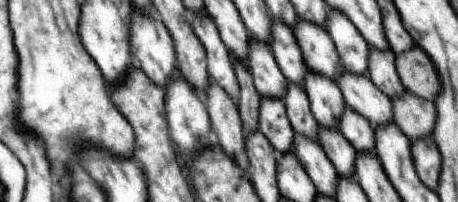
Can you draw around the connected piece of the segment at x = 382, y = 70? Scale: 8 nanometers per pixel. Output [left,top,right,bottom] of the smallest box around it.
[365,48,406,100]

